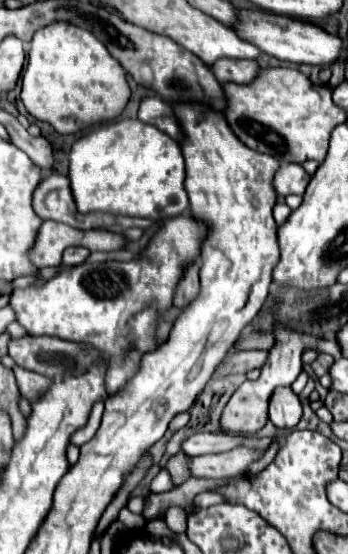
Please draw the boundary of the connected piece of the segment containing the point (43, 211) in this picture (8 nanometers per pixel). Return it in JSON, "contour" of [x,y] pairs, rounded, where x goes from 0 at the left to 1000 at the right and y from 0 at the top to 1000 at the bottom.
{"contour":[[[149,314],[115,329],[115,336],[98,347],[98,379],[121,397],[184,401],[230,415],[264,415],[293,408],[299,415],[333,419],[328,386],[282,383],[276,390],[236,390],[230,383],[218,383],[207,343],[195,339],[195,321],[172,314]]]}

